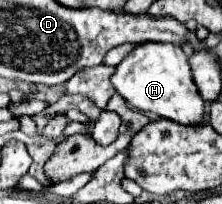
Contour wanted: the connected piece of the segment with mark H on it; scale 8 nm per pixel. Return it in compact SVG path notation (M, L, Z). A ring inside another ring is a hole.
M145 42L127 54L127 58L117 66L111 82L127 104L141 112L151 112L183 126L199 126L205 122L205 102L193 82L191 64L181 47Z

